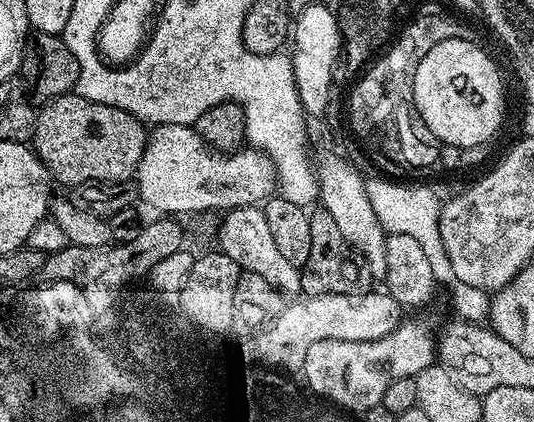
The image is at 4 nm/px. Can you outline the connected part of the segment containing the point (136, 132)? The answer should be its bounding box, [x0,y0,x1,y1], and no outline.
[32,92,147,188]

